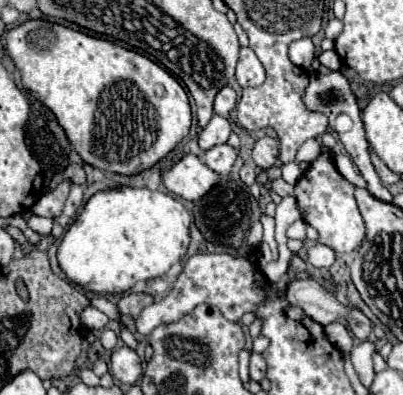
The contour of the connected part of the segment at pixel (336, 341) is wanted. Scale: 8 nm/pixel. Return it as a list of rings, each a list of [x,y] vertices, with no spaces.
[[[332,322],[332,324],[328,324],[324,330],[326,330],[328,340],[330,340],[340,352],[350,352],[350,350],[352,350],[354,340],[352,340],[352,336],[350,336],[350,332],[348,332],[348,328],[346,328],[344,324]]]

